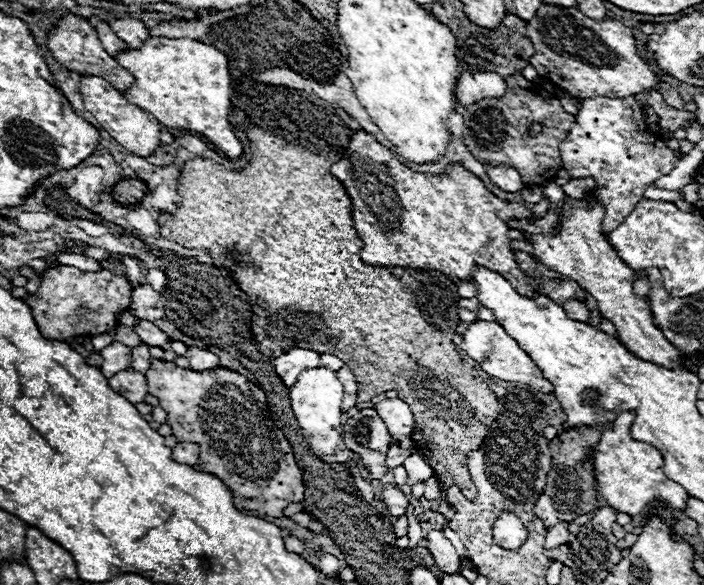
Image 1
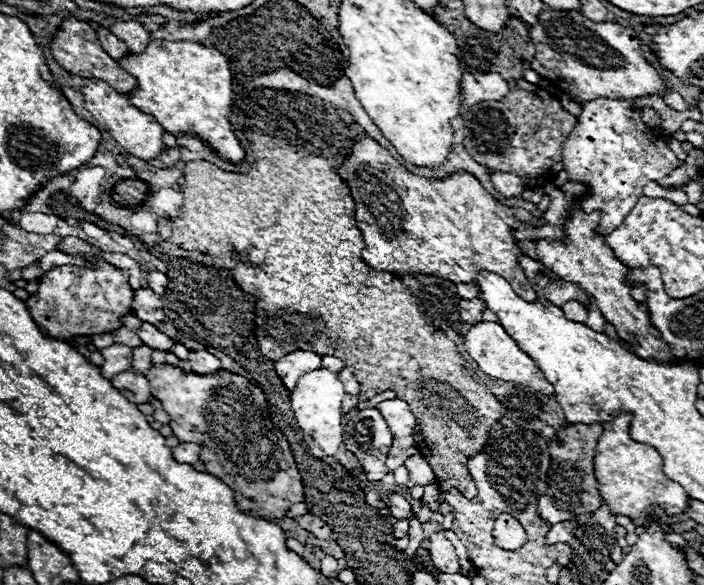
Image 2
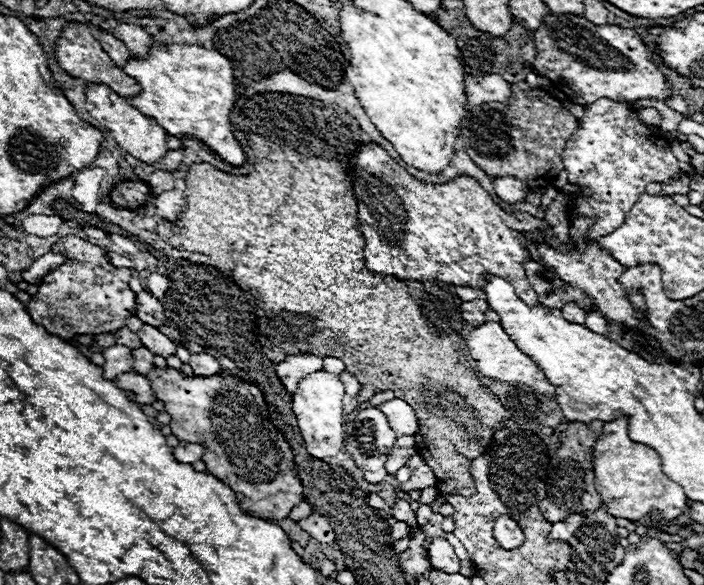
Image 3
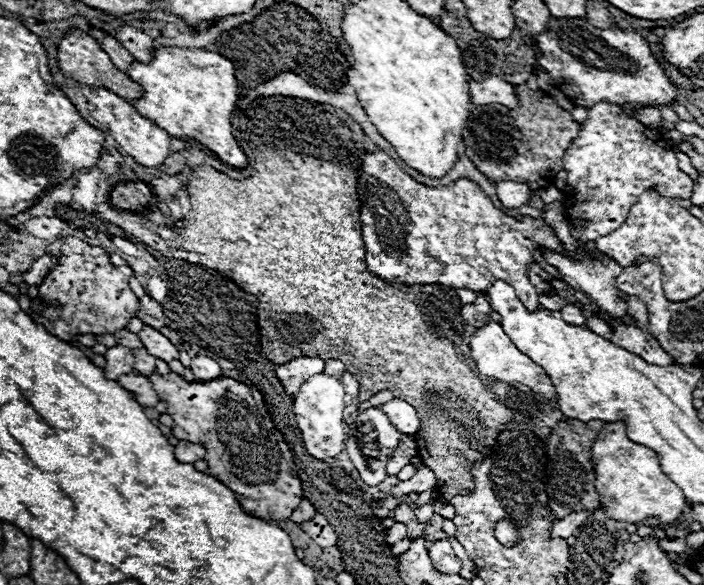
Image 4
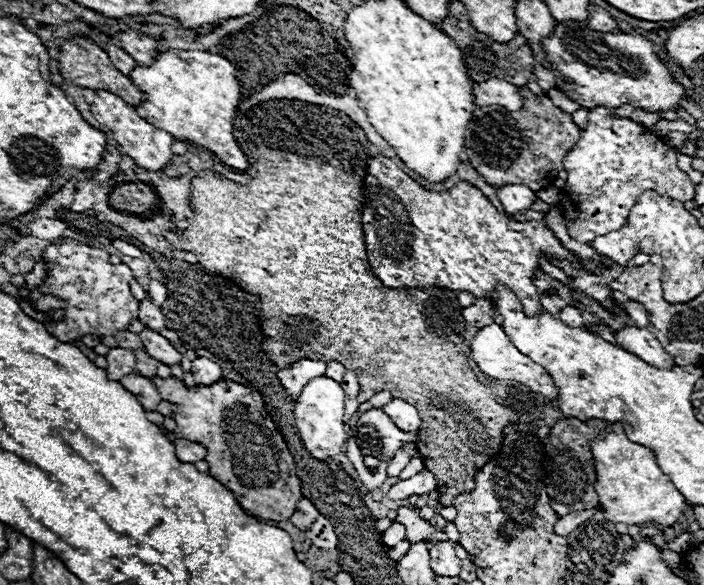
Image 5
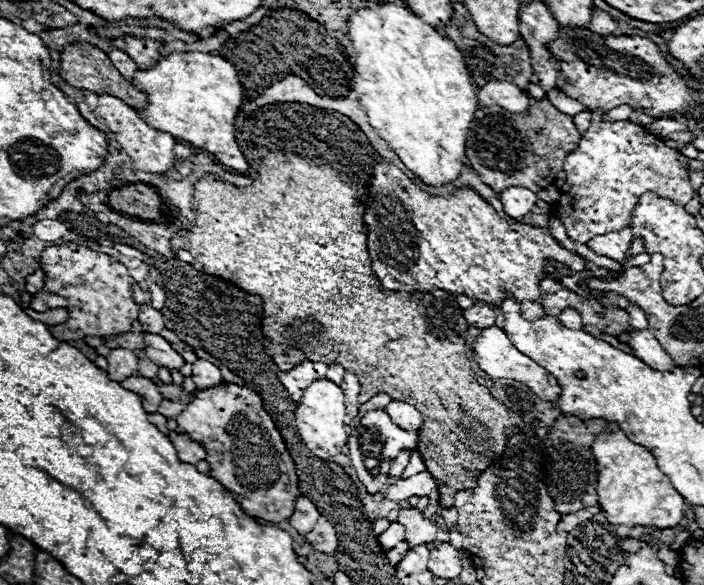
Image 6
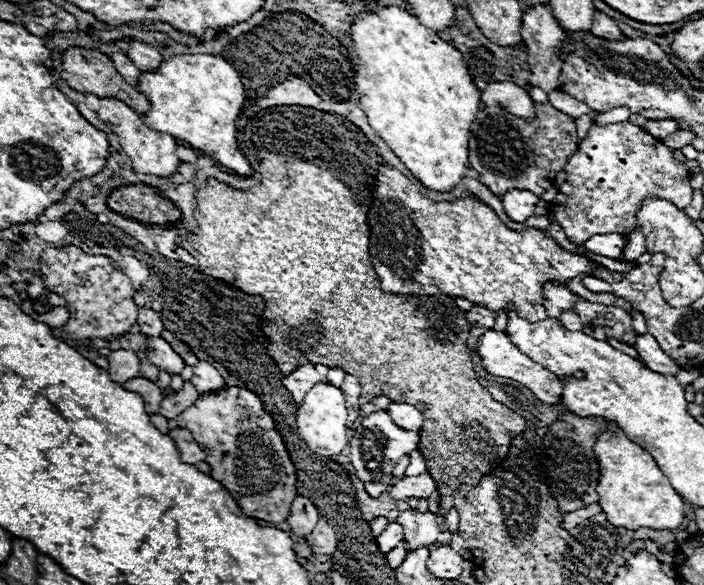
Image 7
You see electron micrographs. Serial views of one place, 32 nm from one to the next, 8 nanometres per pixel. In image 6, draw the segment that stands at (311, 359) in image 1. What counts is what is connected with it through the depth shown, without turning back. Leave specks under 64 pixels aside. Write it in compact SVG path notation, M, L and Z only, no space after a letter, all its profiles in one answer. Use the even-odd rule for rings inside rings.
M306 360L306 362L296 364L288 372L280 372L278 378L280 378L282 386L288 390L290 398L294 402L298 402L302 398L304 388L310 386L310 382L314 382L314 378L326 378L326 370L328 370L328 364Z

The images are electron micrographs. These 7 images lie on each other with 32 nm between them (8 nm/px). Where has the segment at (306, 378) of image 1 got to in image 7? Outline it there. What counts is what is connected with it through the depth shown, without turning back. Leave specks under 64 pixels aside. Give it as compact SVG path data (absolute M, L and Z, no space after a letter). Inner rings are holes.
M320 382L316 386L312 386L310 392L306 392L304 402L298 406L296 410L296 424L298 424L298 432L304 438L304 442L308 444L308 448L312 452L316 452L318 456L334 456L340 454L344 450L344 446L348 444L348 434L346 434L346 400L340 388L332 386L330 382Z

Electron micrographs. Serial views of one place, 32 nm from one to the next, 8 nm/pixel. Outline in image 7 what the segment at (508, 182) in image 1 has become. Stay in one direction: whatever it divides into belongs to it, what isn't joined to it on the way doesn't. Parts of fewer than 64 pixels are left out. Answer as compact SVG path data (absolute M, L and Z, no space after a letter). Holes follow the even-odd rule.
M508 190L500 200L504 204L504 212L514 222L524 222L528 216L534 214L532 210L538 204L538 196L530 190Z

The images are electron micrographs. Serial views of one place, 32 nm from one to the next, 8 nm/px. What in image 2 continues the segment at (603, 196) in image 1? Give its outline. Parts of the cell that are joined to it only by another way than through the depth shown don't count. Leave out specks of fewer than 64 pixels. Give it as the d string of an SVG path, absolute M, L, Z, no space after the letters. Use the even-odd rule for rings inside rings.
M596 98L582 104L582 114L576 118L572 134L562 144L562 164L570 180L590 182L590 190L582 198L582 208L588 212L602 210L598 234L606 236L616 230L640 200L648 182L668 176L678 168L678 158L644 122L642 110L634 100Z

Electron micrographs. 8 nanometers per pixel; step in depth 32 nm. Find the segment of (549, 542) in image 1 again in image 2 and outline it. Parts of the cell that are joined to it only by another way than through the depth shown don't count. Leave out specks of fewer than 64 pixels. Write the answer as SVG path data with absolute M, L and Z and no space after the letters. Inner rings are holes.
M576 518L572 520L566 520L566 522L558 522L550 528L548 536L546 536L546 544L552 546L552 544L558 544L558 542L568 542L572 538L572 528L576 524Z

